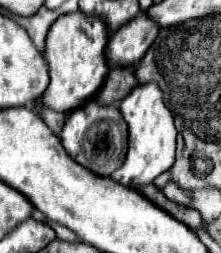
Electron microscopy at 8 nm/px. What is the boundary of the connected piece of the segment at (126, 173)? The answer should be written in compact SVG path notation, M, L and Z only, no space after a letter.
M156 82L138 84L130 90L130 94L120 102L120 110L124 120L128 122L130 138L128 138L128 154L124 164L114 170L110 176L114 182L122 186L144 186L154 182L156 176L170 170L174 164L174 150L176 150L176 126L170 110L164 106L162 90Z

